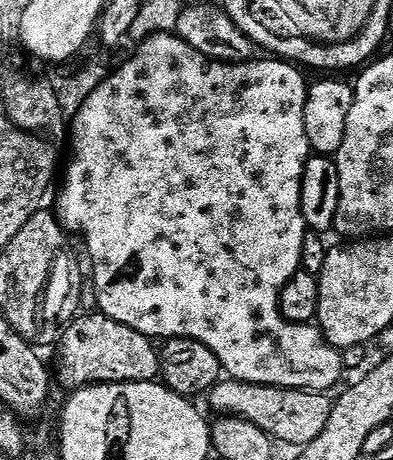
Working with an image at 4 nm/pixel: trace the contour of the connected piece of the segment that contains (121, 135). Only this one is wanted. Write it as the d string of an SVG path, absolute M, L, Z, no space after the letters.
M175 32L154 34L152 37L139 42L135 49L136 54L125 65L117 64L107 79L86 99L85 105L76 112L72 121L74 123L72 125L71 122L70 125L70 137L72 133L72 162L68 165L68 174L64 177L64 186L60 189L60 198L57 199L56 206L54 206L55 212L59 216L60 224L64 226L65 230L72 235L81 233L84 236L85 243L88 244L88 253L92 256L90 281L96 285L99 312L105 313L107 317L114 319L118 323L126 323L126 327L134 327L134 331L138 331L142 335L153 339L161 339L160 337L164 337L163 339L189 337L206 347L210 347L210 351L214 351L214 355L218 355L221 370L233 381L245 381L255 385L276 385L280 389L311 389L313 393L332 391L332 388L339 383L340 376L345 376L346 373L341 350L339 348L331 349L328 346L327 339L315 329L317 328L315 324L293 325L280 313L280 288L290 279L290 275L294 275L300 270L302 243L304 242L304 234L306 232L302 207L300 206L300 196L302 195L304 168L310 156L308 140L306 139L306 123L304 122L309 82L307 80L304 81L303 75L300 74L303 72L295 64L283 59L268 59L272 61L256 61L257 59L215 61L206 55L202 55L202 51L194 51L194 47L190 47L190 43L186 43L182 38L177 37Z

